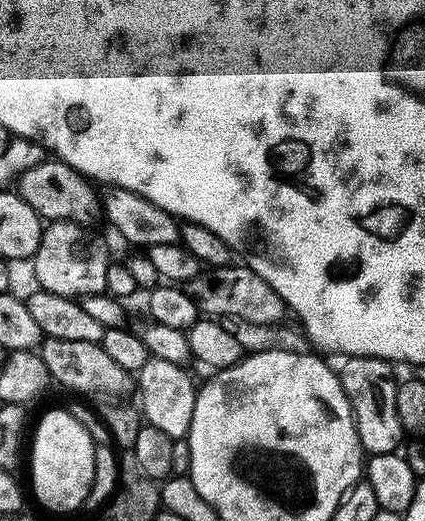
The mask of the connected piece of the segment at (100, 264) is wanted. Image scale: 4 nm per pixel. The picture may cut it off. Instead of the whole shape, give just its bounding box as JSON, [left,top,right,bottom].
[30,220,110,298]

